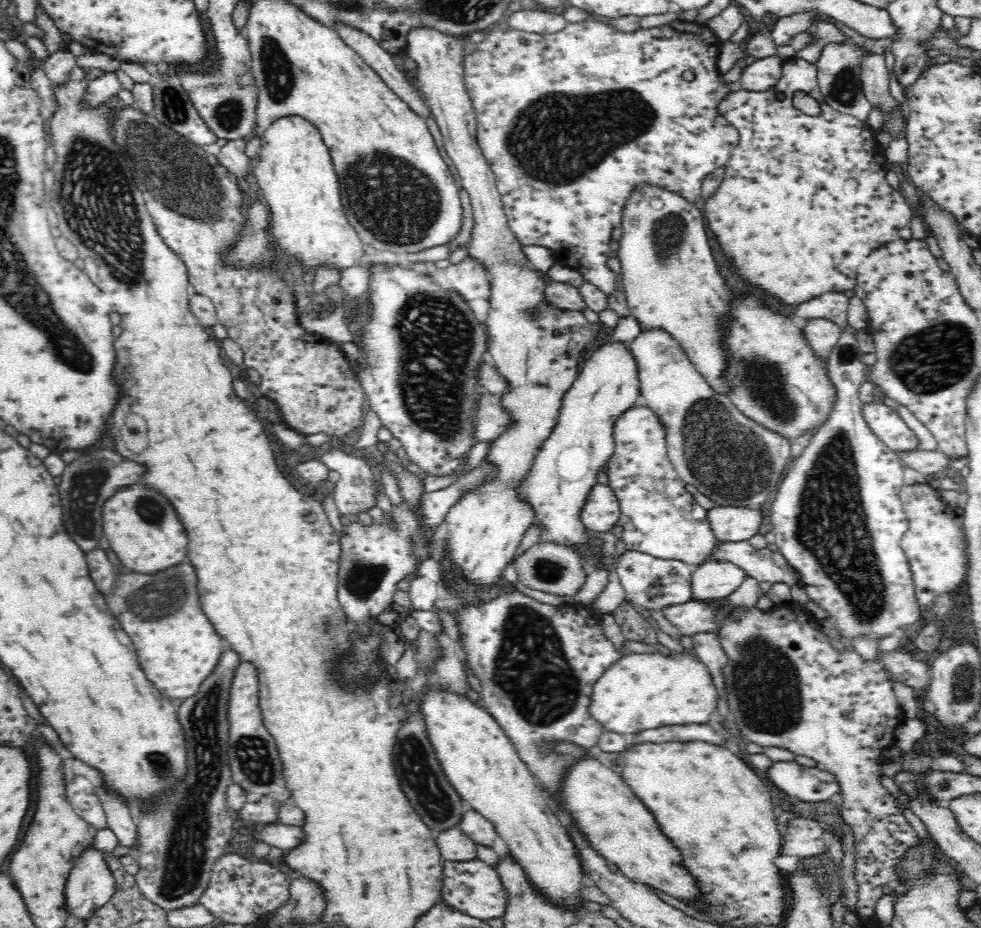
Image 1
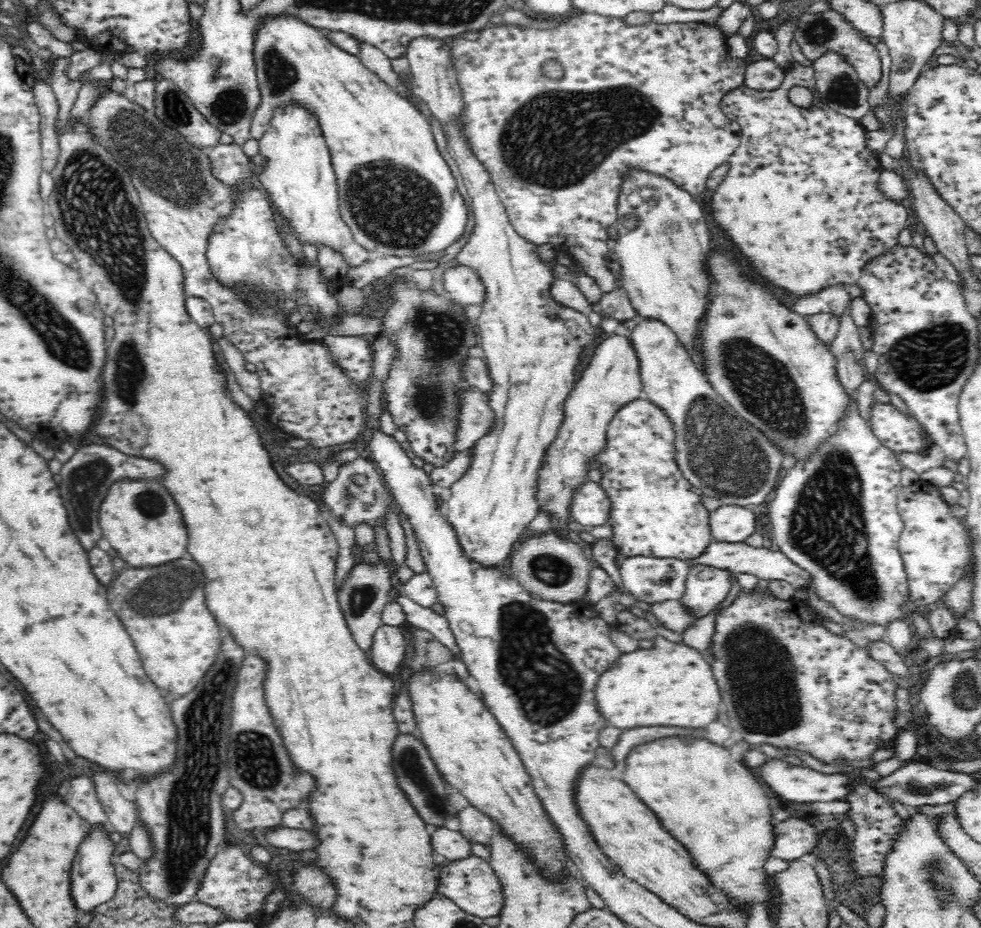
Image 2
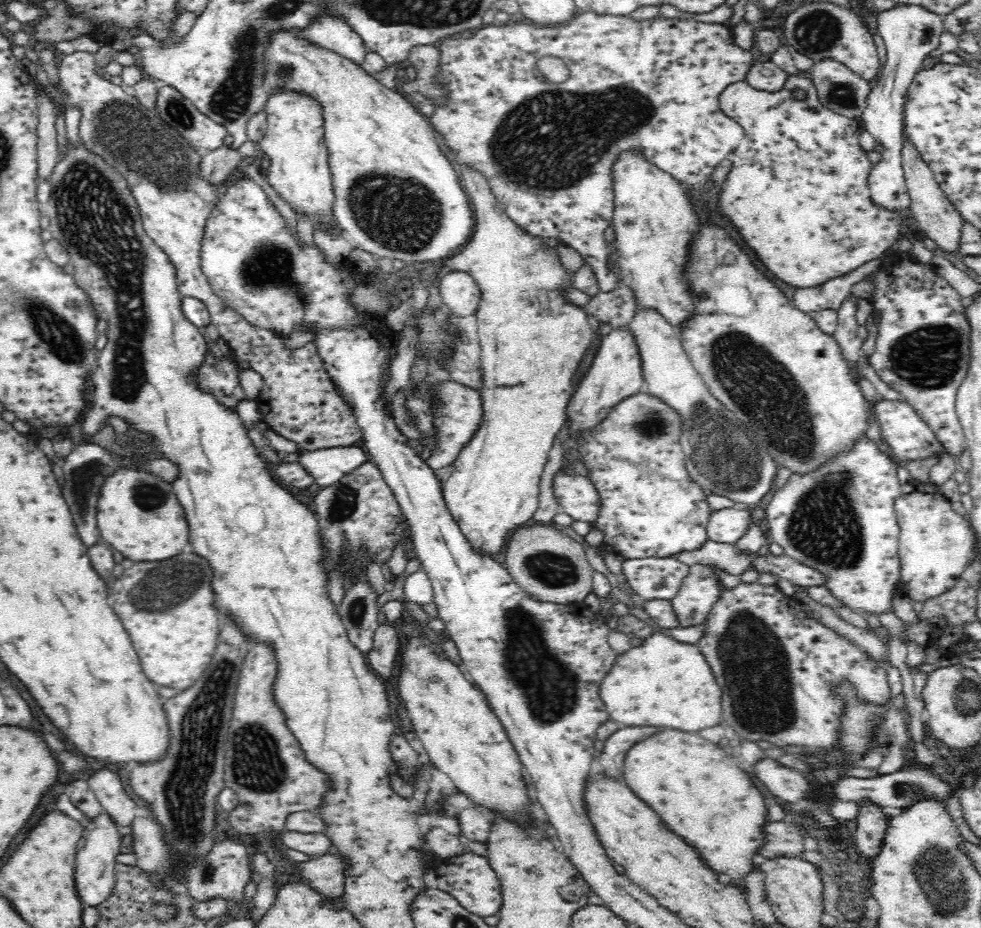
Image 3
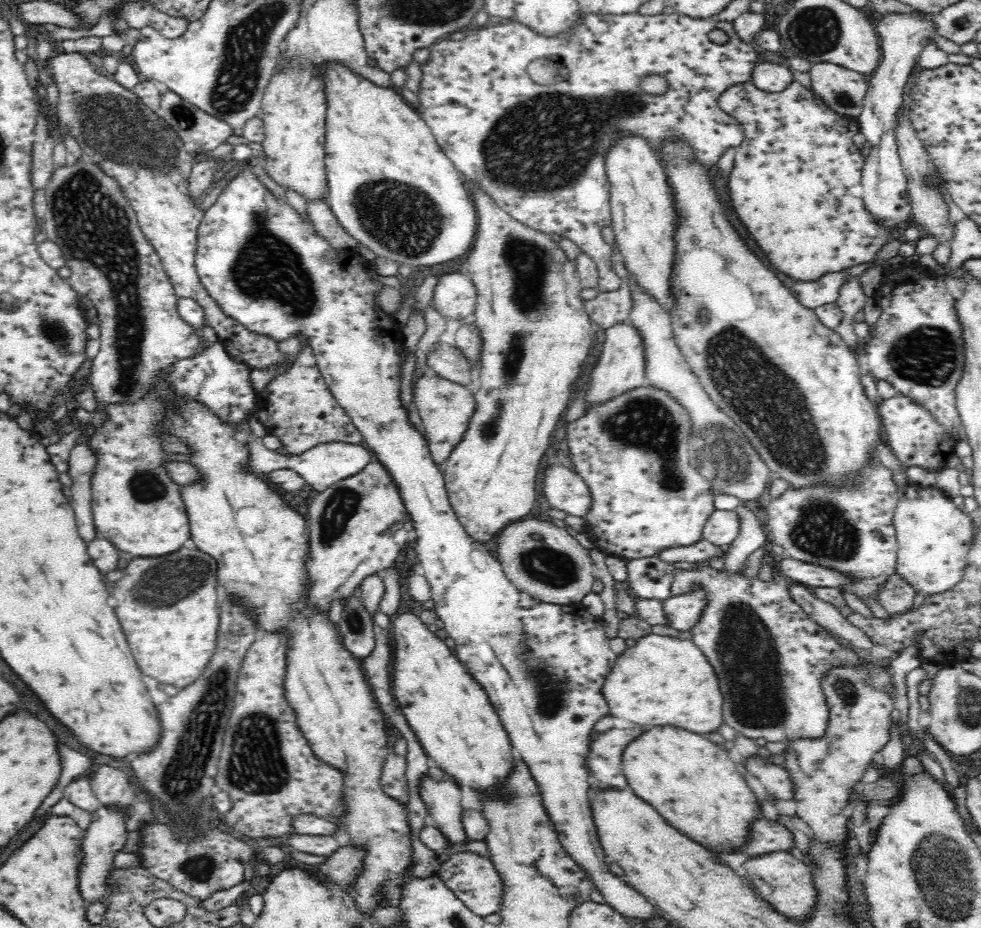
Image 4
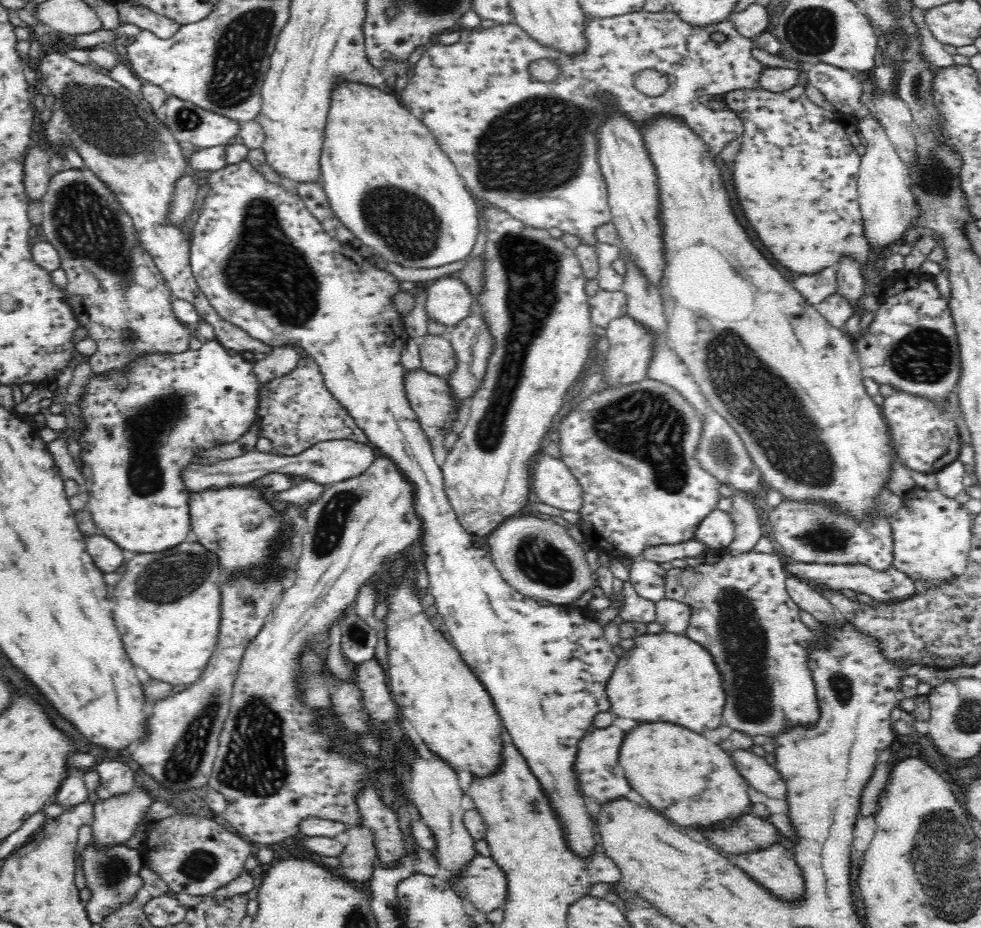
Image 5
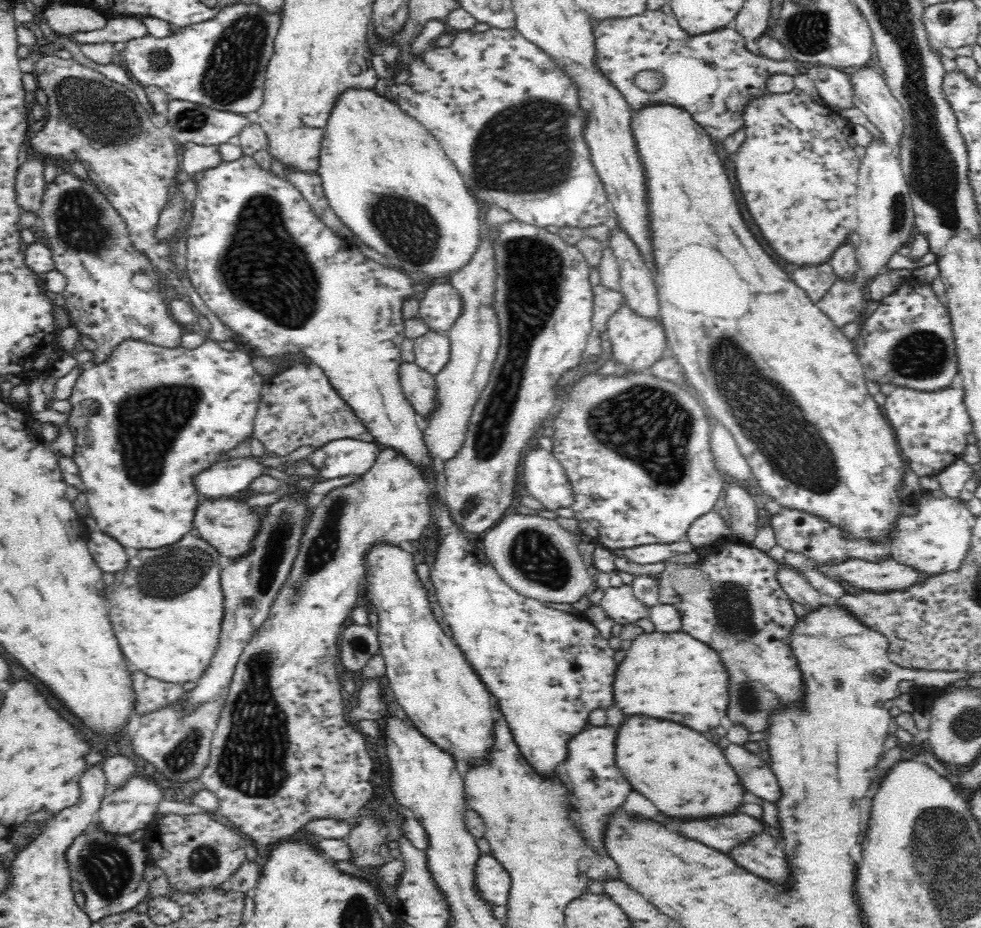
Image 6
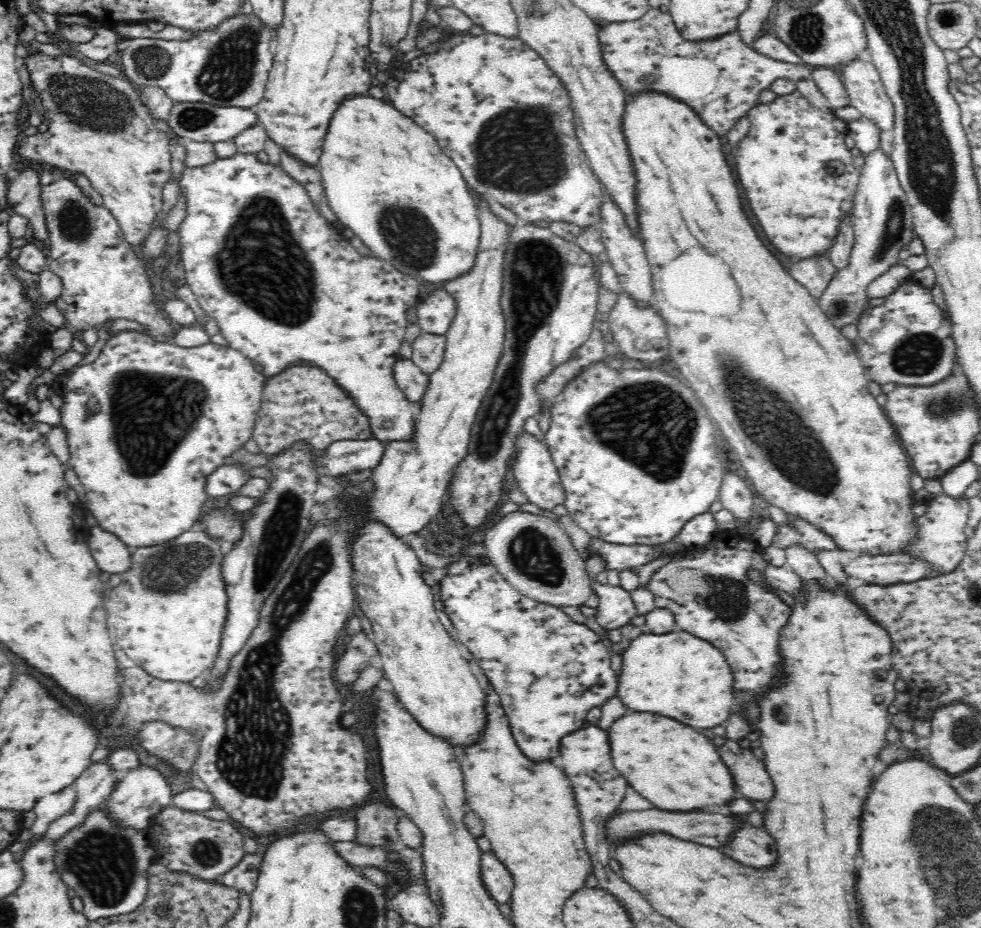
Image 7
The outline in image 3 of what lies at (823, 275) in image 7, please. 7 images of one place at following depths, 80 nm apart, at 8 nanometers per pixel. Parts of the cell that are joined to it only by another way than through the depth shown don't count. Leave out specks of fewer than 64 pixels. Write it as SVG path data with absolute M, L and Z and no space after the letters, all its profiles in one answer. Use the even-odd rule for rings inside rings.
M884 258L874 259L857 266L850 272L832 277L822 284L810 285L810 288L796 288L793 305L807 313L826 308L838 310L840 304L846 300L847 296L850 296L852 285L878 272L882 264L886 264Z

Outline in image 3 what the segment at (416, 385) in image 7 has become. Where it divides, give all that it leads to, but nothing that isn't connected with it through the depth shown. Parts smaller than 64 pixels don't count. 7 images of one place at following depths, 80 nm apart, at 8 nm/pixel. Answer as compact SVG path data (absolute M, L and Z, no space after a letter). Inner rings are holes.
M438 380L430 383L427 388L427 402L429 402L429 418L434 427L435 446L427 459L430 467L442 468L452 464L458 451L466 444L470 437L474 436L481 419L481 400L479 392L469 386L448 380Z

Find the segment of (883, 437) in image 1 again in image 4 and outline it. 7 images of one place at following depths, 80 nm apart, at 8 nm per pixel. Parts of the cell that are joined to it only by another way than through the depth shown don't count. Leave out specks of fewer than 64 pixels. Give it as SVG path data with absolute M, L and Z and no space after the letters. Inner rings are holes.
M898 394L892 398L878 402L886 444L901 464L906 467L926 468L938 471L955 456L958 440L937 420L926 405L918 403L913 397Z

